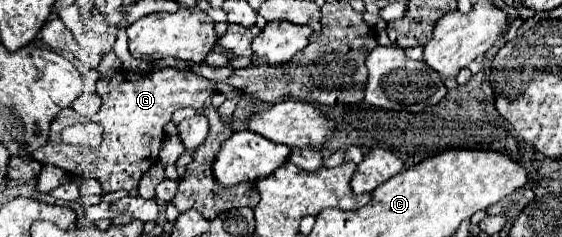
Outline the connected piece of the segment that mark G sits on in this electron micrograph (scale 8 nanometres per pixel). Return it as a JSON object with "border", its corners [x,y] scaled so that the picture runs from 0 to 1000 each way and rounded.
{"border":[[[286,287],[262,312],[208,304],[190,329],[176,329],[173,388],[180,397],[180,456],[165,515],[183,540],[183,599],[173,624],[130,616],[112,599],[109,557],[130,532],[130,464],[116,456],[91,515],[87,591],[80,616],[59,641],[59,667],[73,692],[94,692],[130,734],[165,743],[183,776],[183,810],[237,802],[244,793],[251,743],[279,684],[283,624],[290,591],[290,532],[304,506],[304,481],[322,447],[358,456],[368,430],[368,388],[379,388],[379,354],[358,321],[322,304],[311,287]]]}

